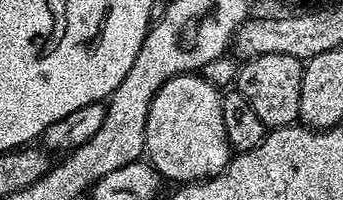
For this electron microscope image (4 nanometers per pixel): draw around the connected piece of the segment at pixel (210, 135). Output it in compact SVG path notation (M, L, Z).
M181 73L178 77L167 79L167 83L159 87L147 111L144 156L162 178L170 177L173 183L208 181L209 178L219 175L228 167L231 150L227 131L223 127L221 98L219 89L197 73Z

